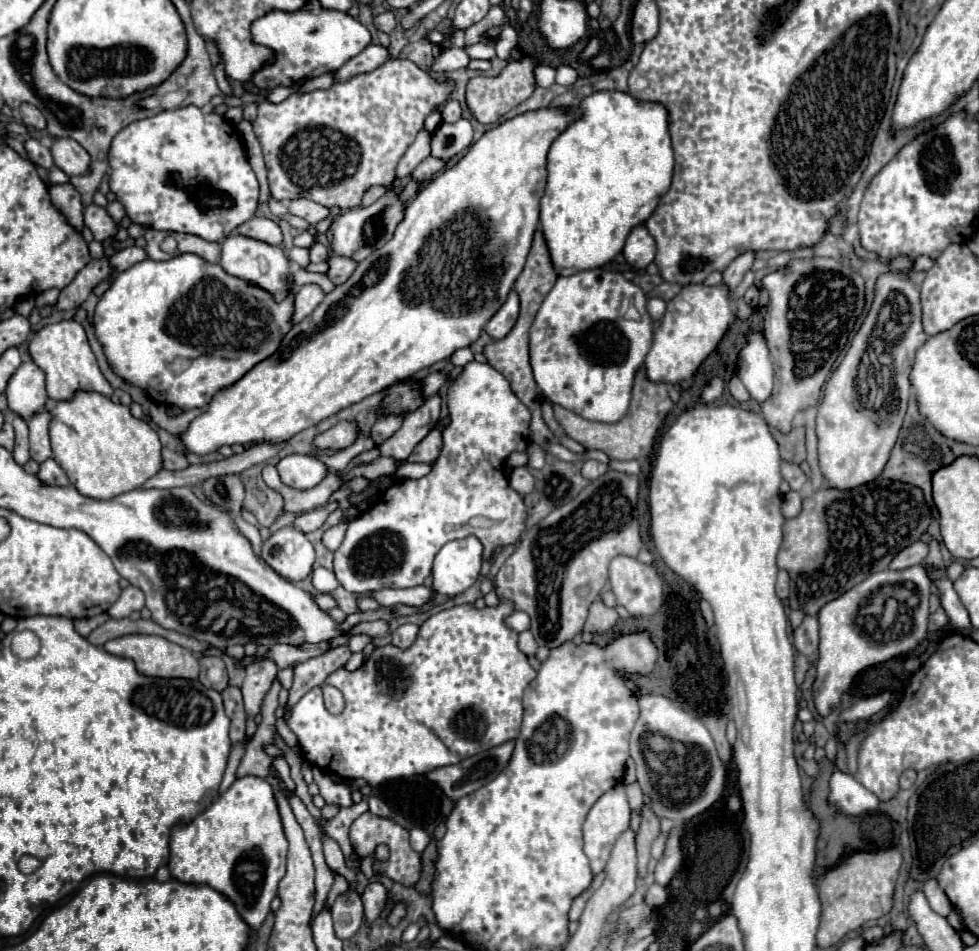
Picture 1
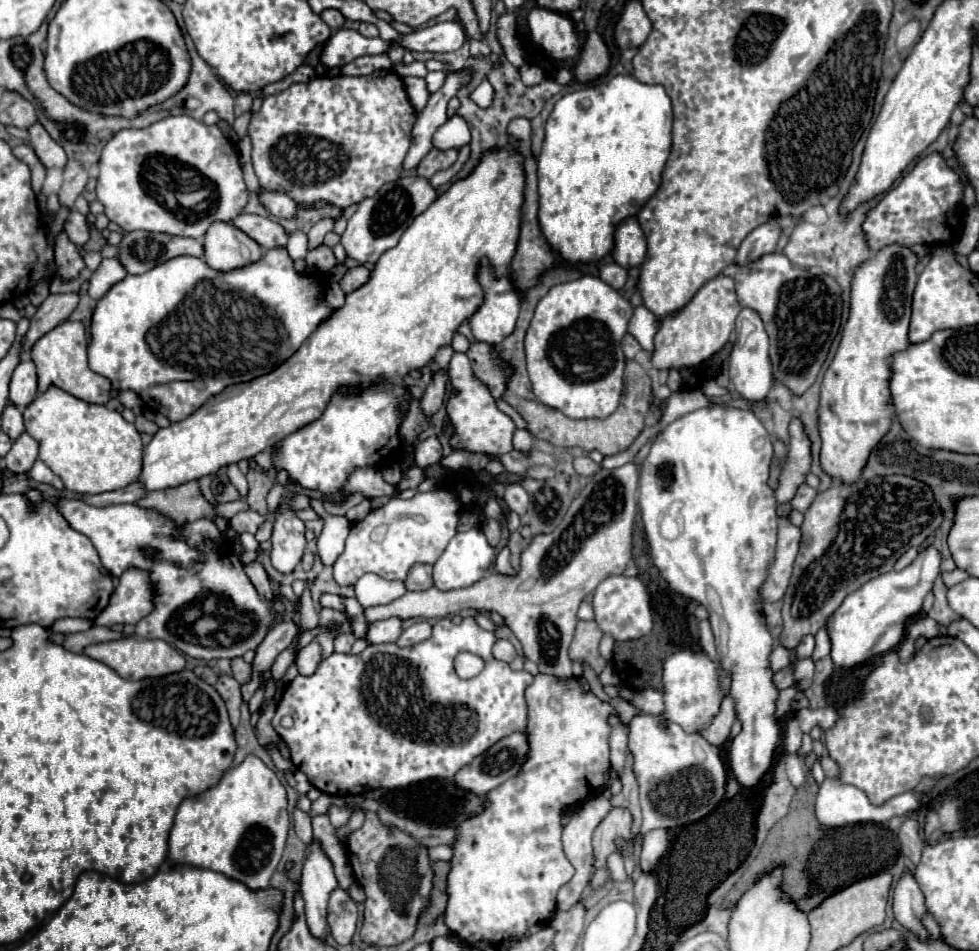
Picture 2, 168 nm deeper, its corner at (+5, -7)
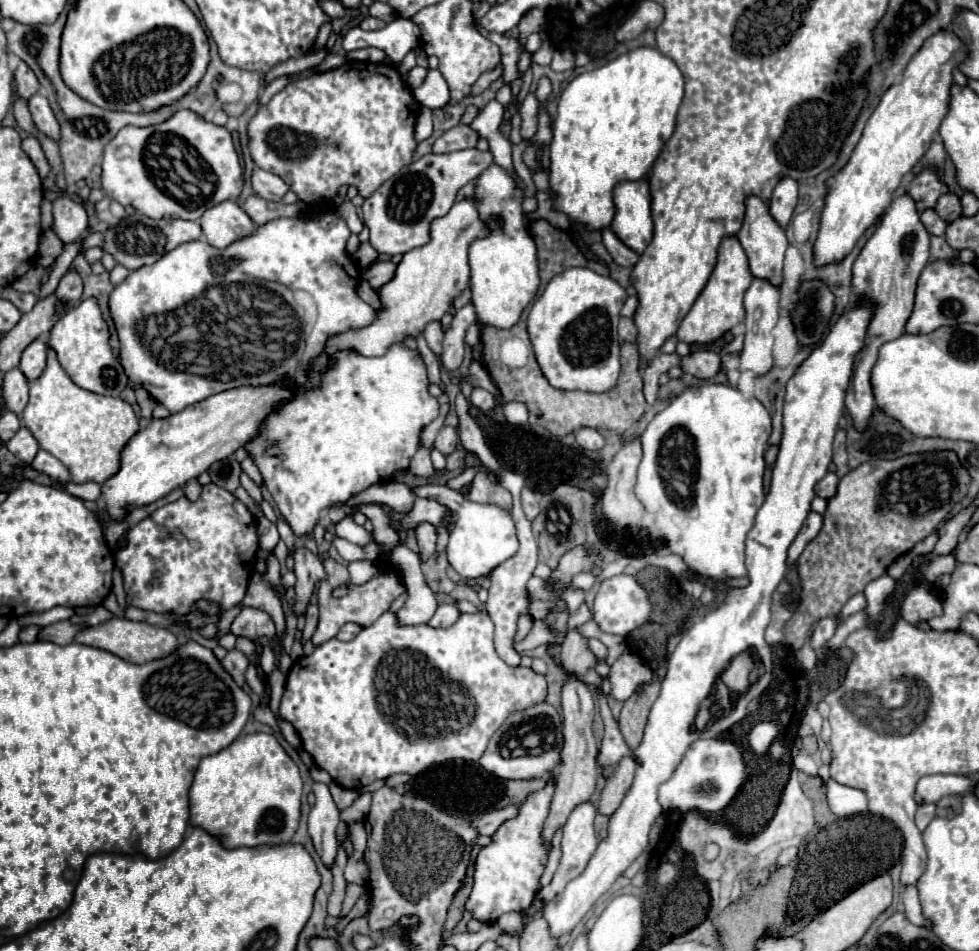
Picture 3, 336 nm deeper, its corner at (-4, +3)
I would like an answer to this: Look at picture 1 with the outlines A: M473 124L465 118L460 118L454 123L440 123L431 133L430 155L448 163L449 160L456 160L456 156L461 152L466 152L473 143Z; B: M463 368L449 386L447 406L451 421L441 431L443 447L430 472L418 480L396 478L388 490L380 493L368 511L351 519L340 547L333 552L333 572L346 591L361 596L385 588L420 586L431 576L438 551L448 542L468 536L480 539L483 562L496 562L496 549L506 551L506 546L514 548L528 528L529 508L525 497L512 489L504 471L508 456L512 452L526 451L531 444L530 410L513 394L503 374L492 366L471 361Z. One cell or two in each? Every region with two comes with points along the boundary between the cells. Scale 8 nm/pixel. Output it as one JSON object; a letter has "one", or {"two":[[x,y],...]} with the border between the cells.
{"A":"one","B":"one"}

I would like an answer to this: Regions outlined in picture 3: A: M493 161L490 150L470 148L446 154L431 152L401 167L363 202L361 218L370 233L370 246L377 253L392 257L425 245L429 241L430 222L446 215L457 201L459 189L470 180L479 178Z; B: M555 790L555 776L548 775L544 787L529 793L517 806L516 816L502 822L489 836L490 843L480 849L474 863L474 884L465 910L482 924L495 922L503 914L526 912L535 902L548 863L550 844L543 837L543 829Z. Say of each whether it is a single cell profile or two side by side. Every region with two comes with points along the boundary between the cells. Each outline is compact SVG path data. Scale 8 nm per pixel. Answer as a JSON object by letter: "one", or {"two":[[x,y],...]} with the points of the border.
{"A":"one","B":"one"}

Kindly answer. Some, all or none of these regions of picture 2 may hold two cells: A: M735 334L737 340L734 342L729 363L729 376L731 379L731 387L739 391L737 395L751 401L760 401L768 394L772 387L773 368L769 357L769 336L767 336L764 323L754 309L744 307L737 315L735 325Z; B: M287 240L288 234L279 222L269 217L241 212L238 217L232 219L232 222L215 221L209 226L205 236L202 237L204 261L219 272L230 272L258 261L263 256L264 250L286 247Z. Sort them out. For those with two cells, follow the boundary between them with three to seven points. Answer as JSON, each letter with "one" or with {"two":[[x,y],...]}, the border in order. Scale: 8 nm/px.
{"A":"one","B":{"two":[[232,221],[236,227],[250,236],[263,250]]}}

